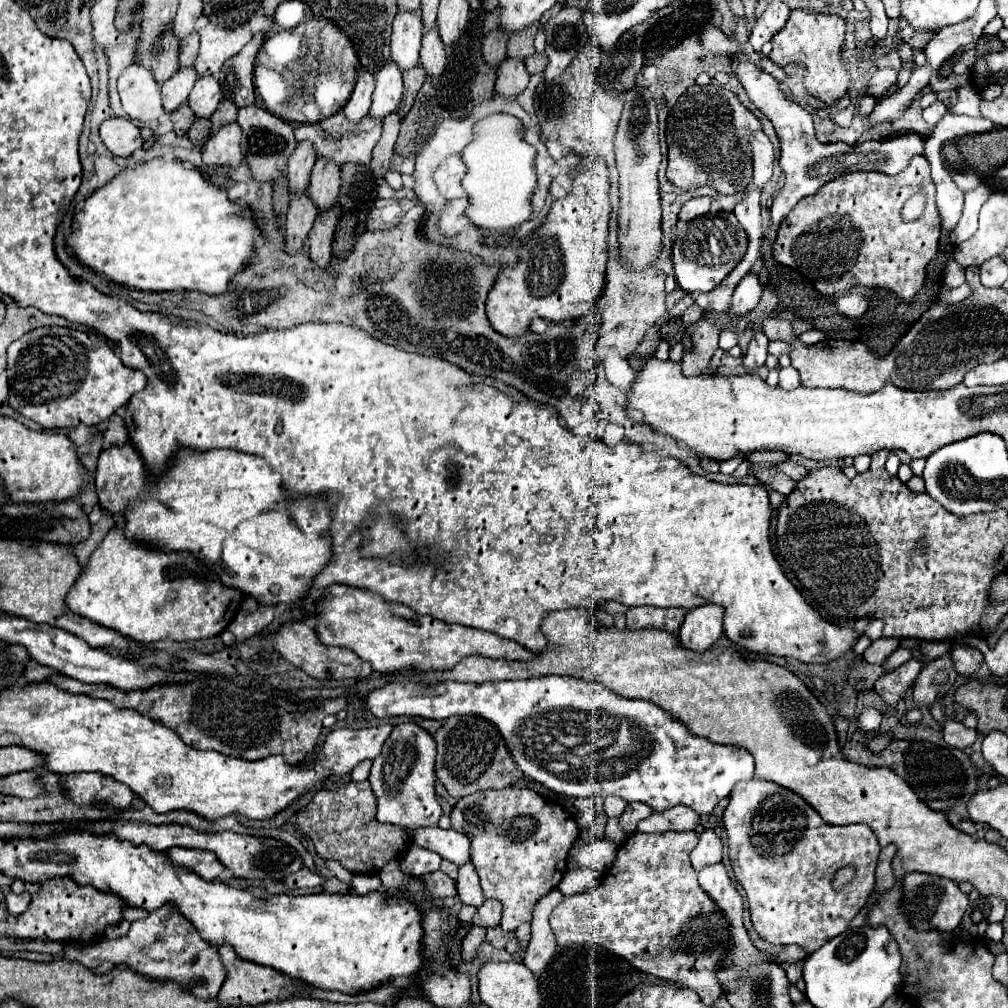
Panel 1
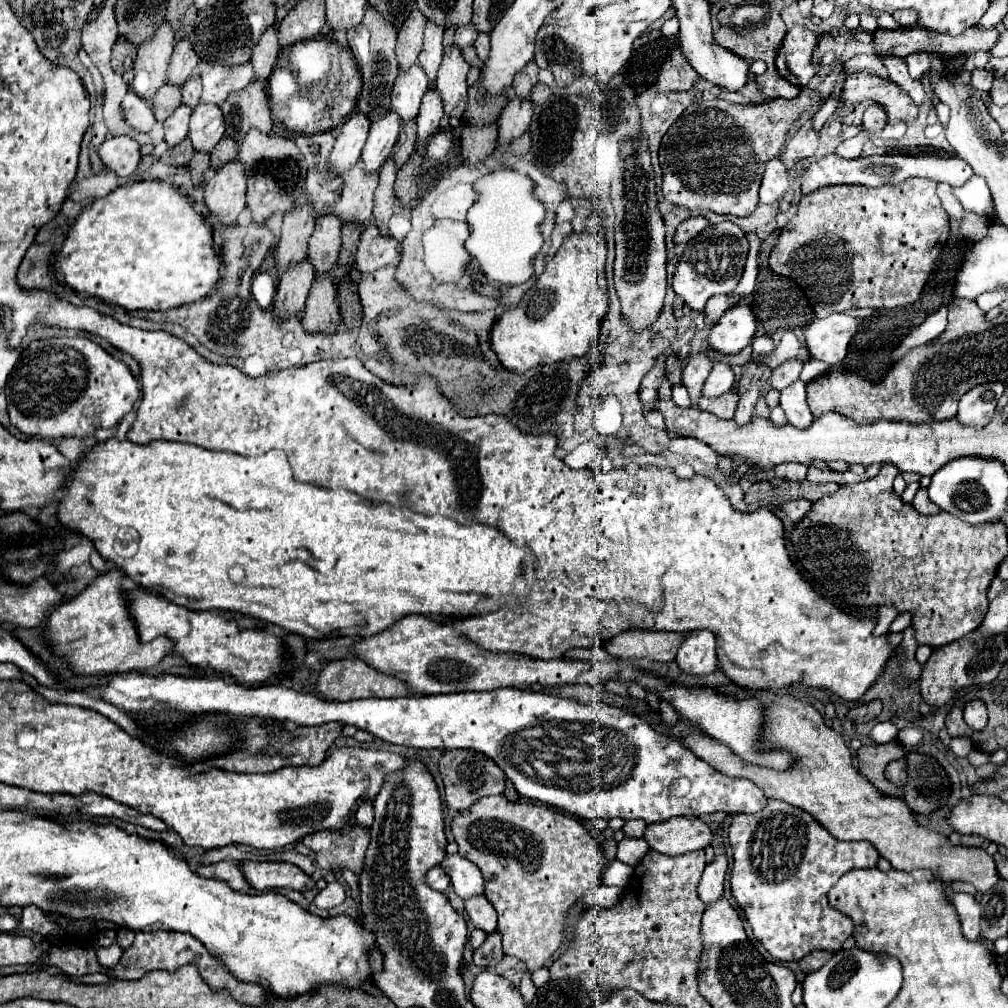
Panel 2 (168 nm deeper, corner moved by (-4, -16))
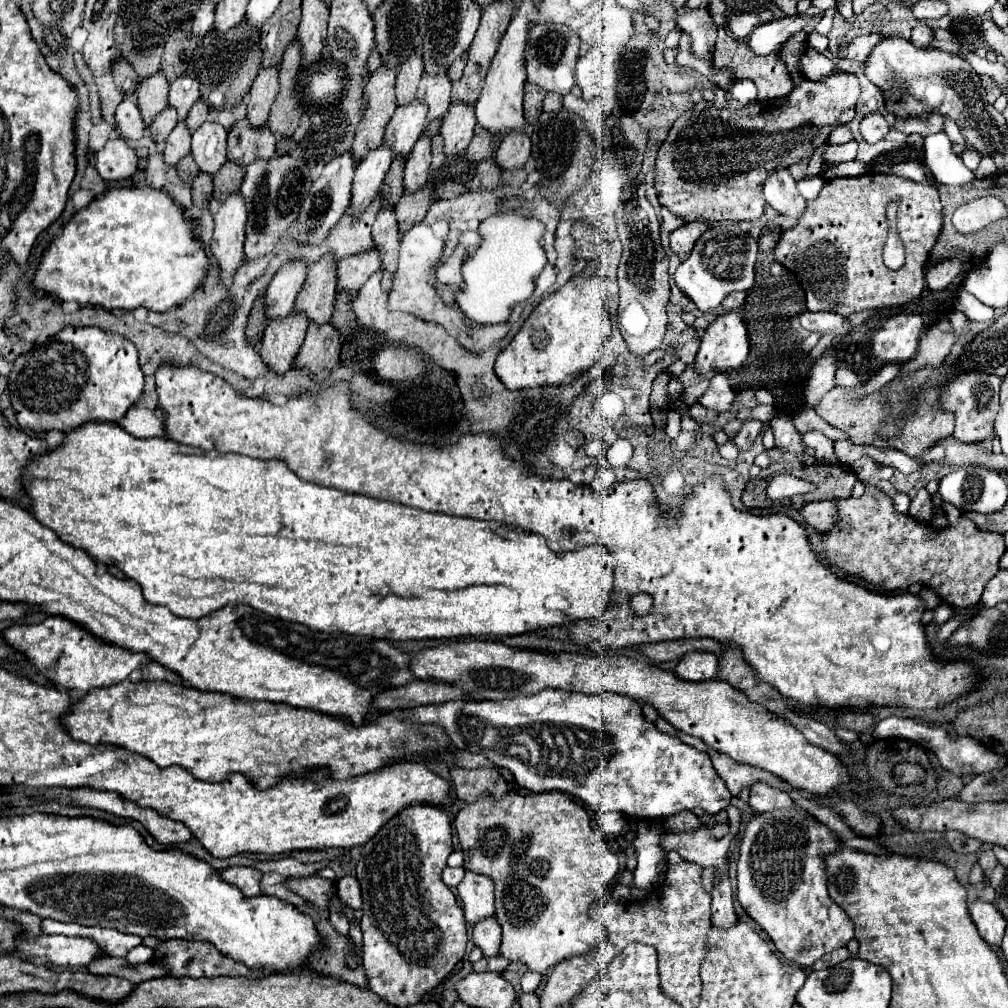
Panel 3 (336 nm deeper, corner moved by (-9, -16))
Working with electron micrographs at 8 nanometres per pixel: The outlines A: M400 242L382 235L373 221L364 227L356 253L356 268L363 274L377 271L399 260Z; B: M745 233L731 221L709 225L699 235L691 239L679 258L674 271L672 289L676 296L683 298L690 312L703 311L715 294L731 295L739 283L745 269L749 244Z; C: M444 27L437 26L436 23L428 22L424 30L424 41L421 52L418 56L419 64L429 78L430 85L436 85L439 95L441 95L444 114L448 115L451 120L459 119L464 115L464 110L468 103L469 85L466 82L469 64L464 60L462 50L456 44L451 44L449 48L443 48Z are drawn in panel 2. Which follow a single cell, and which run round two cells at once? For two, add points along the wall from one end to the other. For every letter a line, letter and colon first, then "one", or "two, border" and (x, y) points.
A: one
B: one
C: two, border (444, 48), (439, 66), (434, 84)

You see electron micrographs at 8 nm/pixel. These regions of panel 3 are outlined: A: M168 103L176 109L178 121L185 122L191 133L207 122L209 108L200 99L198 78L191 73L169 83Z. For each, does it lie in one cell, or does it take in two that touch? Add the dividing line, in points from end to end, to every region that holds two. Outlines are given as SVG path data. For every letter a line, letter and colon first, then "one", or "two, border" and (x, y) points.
A: two, border (201, 99), (189, 110), (185, 121)

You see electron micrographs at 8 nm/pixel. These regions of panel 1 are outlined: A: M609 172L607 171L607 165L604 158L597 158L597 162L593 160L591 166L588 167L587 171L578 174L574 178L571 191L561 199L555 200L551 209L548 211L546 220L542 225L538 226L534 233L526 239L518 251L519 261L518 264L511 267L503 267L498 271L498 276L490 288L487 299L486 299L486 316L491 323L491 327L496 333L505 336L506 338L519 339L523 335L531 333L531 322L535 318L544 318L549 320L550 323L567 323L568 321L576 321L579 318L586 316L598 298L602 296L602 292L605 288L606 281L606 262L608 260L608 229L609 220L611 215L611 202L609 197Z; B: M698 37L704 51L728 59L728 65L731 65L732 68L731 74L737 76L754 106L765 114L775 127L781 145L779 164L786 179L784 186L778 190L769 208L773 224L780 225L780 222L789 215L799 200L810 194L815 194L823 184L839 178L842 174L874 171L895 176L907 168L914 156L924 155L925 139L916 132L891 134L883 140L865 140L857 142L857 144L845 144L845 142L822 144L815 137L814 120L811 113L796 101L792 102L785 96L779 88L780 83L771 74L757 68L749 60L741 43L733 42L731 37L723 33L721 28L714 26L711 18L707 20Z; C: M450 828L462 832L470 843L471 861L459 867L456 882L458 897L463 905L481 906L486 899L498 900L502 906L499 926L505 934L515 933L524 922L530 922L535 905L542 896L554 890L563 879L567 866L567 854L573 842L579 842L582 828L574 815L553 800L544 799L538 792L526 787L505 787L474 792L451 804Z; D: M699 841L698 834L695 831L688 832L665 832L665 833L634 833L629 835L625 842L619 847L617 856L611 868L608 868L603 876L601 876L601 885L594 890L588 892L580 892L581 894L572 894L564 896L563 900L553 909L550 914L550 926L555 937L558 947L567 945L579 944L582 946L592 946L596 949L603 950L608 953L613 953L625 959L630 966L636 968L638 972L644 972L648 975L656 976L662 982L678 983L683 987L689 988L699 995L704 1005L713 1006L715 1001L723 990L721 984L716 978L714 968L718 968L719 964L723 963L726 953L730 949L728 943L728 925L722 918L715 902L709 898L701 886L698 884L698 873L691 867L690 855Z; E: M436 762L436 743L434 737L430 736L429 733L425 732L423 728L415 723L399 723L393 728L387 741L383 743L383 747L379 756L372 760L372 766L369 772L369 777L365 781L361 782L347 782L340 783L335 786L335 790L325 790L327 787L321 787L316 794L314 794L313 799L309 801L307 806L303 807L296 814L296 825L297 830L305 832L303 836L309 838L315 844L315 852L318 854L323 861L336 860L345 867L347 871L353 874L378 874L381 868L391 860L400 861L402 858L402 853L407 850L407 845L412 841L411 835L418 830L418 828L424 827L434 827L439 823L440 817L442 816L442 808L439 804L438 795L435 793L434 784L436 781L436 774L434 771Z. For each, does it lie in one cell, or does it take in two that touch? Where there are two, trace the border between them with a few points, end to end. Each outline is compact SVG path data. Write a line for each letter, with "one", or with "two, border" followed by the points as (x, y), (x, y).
A: one
B: one
C: two, border (470, 861), (478, 876), (480, 888), (485, 899)
D: one
E: two, border (368, 778), (376, 800), (374, 817), (381, 823), (398, 826), (410, 835)

